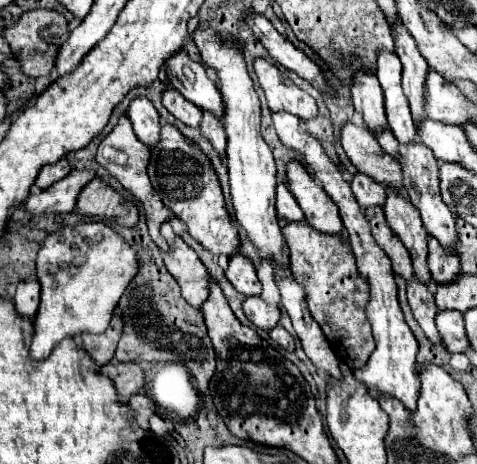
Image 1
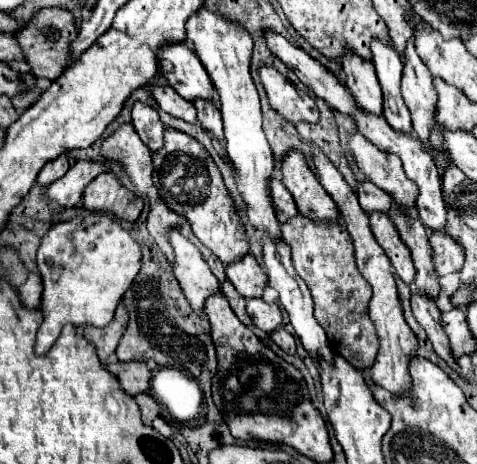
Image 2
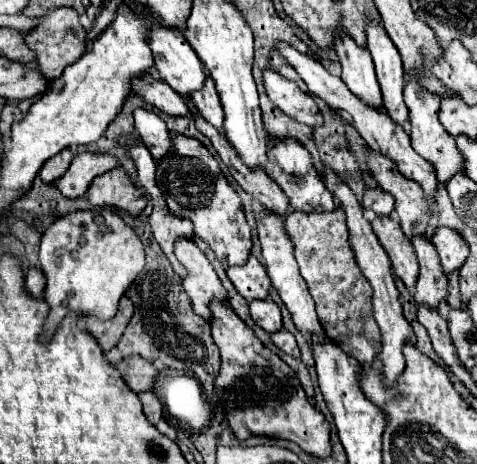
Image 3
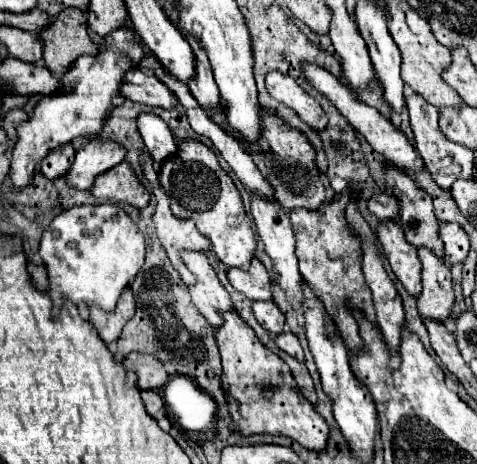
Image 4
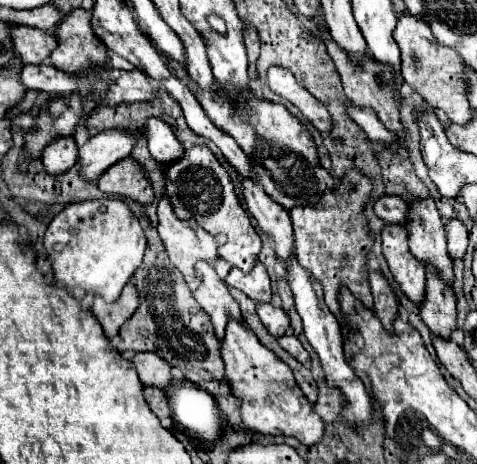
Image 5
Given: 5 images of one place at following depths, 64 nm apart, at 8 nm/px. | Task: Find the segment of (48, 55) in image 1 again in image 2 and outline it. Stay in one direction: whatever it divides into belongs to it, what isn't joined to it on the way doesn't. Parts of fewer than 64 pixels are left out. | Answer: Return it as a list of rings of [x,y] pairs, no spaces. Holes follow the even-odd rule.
[[[44,8],[38,14],[34,14],[20,32],[16,32],[16,38],[24,50],[26,62],[32,66],[32,74],[36,78],[44,76],[48,80],[56,80],[64,68],[68,66],[68,44],[76,38],[78,26],[64,8]]]

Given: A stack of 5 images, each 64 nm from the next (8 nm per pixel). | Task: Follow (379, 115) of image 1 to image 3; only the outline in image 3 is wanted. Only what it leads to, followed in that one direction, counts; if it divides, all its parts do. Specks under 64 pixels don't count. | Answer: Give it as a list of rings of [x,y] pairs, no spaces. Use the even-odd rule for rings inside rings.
[[[336,36],[334,50],[338,54],[338,60],[342,64],[342,82],[366,104],[380,108],[382,106],[382,92],[372,68],[372,58],[370,52],[356,44],[352,36]]]

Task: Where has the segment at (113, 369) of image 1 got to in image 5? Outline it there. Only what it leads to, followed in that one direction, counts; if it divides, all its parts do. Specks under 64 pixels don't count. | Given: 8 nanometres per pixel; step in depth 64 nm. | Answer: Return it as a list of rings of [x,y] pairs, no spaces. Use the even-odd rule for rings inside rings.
[[[140,352],[132,358],[132,364],[136,366],[138,370],[138,376],[140,376],[140,382],[144,386],[156,386],[156,388],[162,388],[166,390],[174,378],[172,378],[172,368],[166,360],[162,360],[160,356],[156,356],[154,352]]]

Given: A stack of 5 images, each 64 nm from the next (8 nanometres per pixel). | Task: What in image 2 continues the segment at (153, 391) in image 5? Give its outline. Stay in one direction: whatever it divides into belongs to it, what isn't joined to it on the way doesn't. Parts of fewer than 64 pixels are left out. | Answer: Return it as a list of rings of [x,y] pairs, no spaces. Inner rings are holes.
[[[136,394],[134,396],[136,398],[136,402],[138,402],[138,406],[140,406],[140,412],[142,412],[142,420],[144,420],[144,424],[146,426],[152,426],[152,420],[158,416],[158,412],[160,412],[160,406],[158,406],[158,402],[150,396],[150,394]]]

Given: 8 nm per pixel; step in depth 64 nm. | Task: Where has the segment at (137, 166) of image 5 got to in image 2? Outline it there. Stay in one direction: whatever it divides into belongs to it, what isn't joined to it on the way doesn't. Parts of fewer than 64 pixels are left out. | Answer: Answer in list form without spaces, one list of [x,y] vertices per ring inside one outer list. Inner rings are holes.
[[[104,172],[86,186],[84,206],[134,222],[144,208],[144,200],[138,194],[126,190],[112,172]]]

